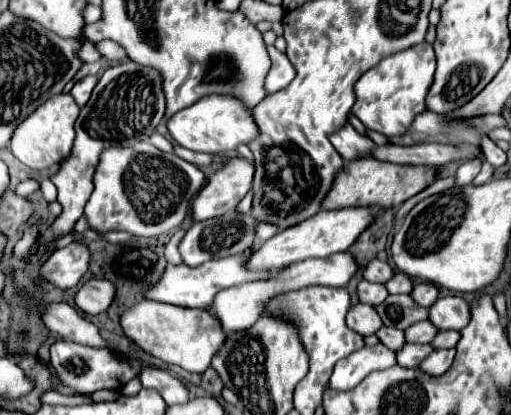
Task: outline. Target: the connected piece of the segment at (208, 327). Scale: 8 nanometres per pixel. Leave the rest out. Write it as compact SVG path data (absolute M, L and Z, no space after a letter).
M147 299L133 305L121 315L121 327L125 335L133 339L145 353L193 373L203 373L211 365L213 355L217 355L227 335L221 327L221 321L207 309L173 307Z

